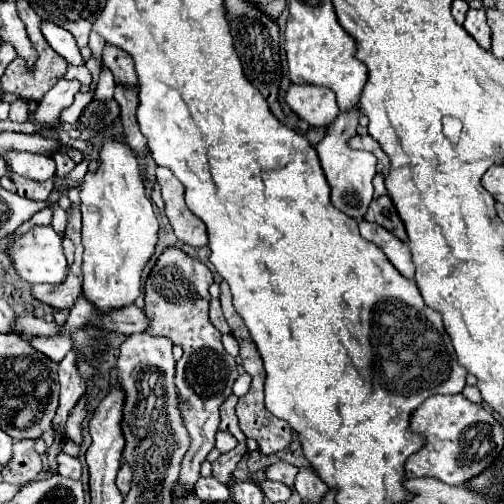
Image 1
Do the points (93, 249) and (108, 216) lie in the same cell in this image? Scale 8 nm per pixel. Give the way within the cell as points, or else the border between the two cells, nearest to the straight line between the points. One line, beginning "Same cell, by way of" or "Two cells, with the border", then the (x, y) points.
Same cell, by way of (107, 234)

